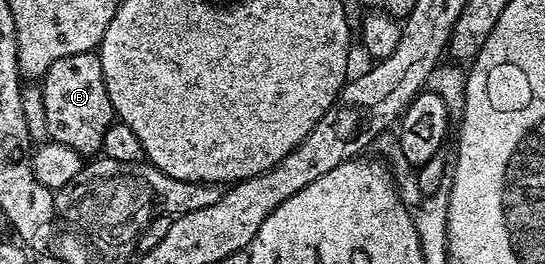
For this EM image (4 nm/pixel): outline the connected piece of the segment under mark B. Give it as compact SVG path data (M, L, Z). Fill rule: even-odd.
M96 53L63 56L51 64L45 73L43 85L43 108L47 112L47 135L52 141L63 144L67 148L75 148L83 156L97 156L102 153L103 136L107 136L107 128L115 121L111 96L107 96L107 88L103 80L101 59Z

